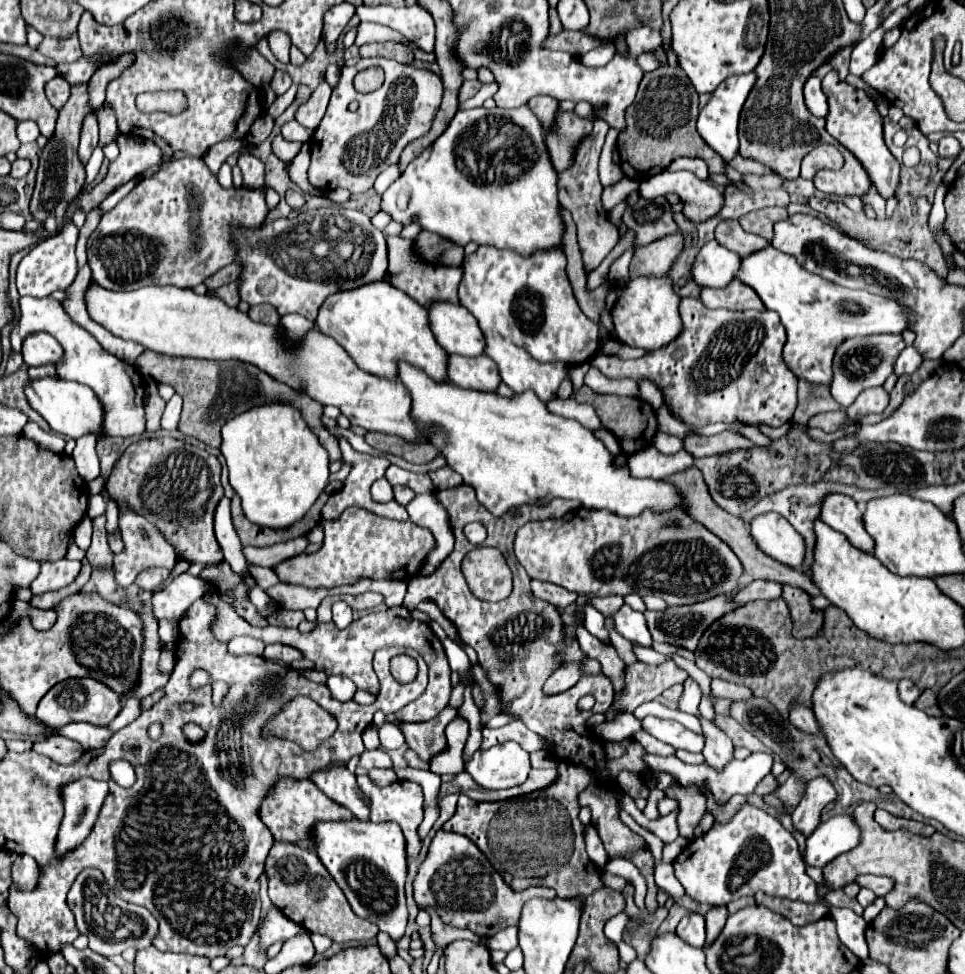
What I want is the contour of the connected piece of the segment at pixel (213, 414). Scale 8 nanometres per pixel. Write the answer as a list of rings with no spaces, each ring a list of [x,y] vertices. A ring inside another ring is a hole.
[[[145,350],[137,362],[137,370],[143,376],[153,376],[157,382],[169,382],[177,394],[183,396],[183,416],[179,422],[179,430],[187,436],[195,436],[197,440],[219,448],[221,446],[221,428],[227,420],[235,418],[237,414],[243,414],[251,408],[271,404],[271,402],[283,402],[297,408],[303,416],[303,420],[309,424],[309,428],[315,432],[323,448],[329,452],[331,462],[341,460],[341,450],[337,444],[337,438],[327,432],[321,424],[323,406],[311,400],[309,396],[297,394],[293,388],[273,380],[269,374],[261,372],[259,368],[243,362],[213,362],[213,360],[193,360],[193,358],[175,358],[165,356],[157,352]]]

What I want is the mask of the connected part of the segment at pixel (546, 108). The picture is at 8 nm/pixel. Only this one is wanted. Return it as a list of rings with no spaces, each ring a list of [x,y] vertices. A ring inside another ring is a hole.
[[[537,96],[533,100],[529,100],[529,108],[537,114],[537,118],[545,124],[545,128],[549,130],[555,122],[555,112],[557,112],[557,100],[549,98],[549,96]]]

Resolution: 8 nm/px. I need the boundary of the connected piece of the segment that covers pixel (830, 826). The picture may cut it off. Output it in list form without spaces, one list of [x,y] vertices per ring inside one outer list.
[[[851,814],[831,816],[819,824],[811,836],[807,836],[803,864],[823,868],[835,856],[855,848],[859,844],[859,828],[853,824]]]

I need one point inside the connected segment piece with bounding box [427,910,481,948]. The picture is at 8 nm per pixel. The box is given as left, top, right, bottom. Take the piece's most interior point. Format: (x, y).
(442, 935)

